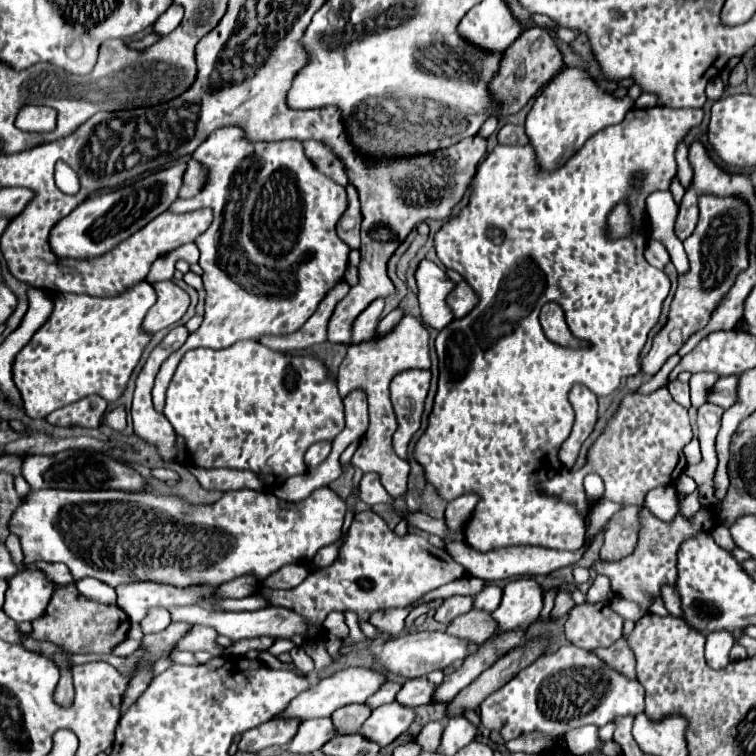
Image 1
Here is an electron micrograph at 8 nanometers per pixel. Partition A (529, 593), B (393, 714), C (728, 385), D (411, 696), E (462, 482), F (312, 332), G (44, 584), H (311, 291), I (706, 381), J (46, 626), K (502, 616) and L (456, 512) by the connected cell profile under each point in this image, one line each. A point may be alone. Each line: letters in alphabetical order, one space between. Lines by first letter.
A K
B
C
D
E
F
G
H
I
J
L

